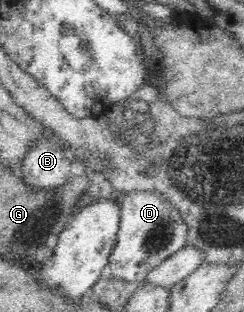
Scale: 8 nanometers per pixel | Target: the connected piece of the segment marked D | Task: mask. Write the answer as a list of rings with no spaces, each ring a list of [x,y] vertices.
[[[157,186],[126,191],[120,196],[120,202],[122,221],[119,237],[102,275],[142,282],[155,267],[159,267],[187,245],[191,227],[182,207]]]

